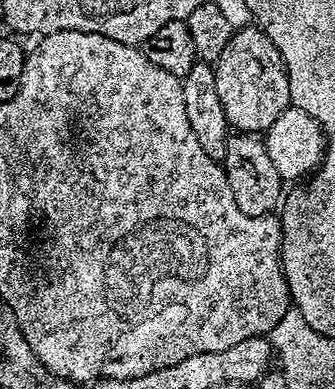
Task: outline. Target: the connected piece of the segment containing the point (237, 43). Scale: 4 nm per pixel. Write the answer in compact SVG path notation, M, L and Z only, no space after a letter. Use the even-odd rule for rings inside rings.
M248 26L236 29L233 36L219 54L216 63L213 64L215 74L215 91L219 94L219 102L223 106L223 114L227 118L230 129L241 132L258 132L264 134L270 126L283 114L285 108L290 107L289 75L285 69L285 60L279 54L279 50L267 38L267 34L256 26Z

